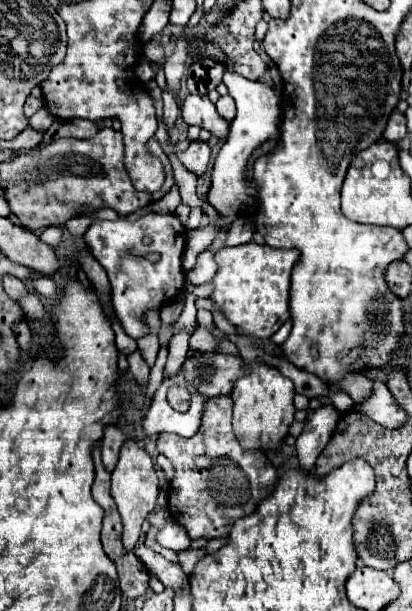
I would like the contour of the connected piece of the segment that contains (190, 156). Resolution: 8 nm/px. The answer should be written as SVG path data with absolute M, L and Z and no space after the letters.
M191 142L187 150L183 150L183 154L177 152L179 162L193 172L197 178L205 174L207 164L209 164L209 156L211 156L211 148L205 142Z

